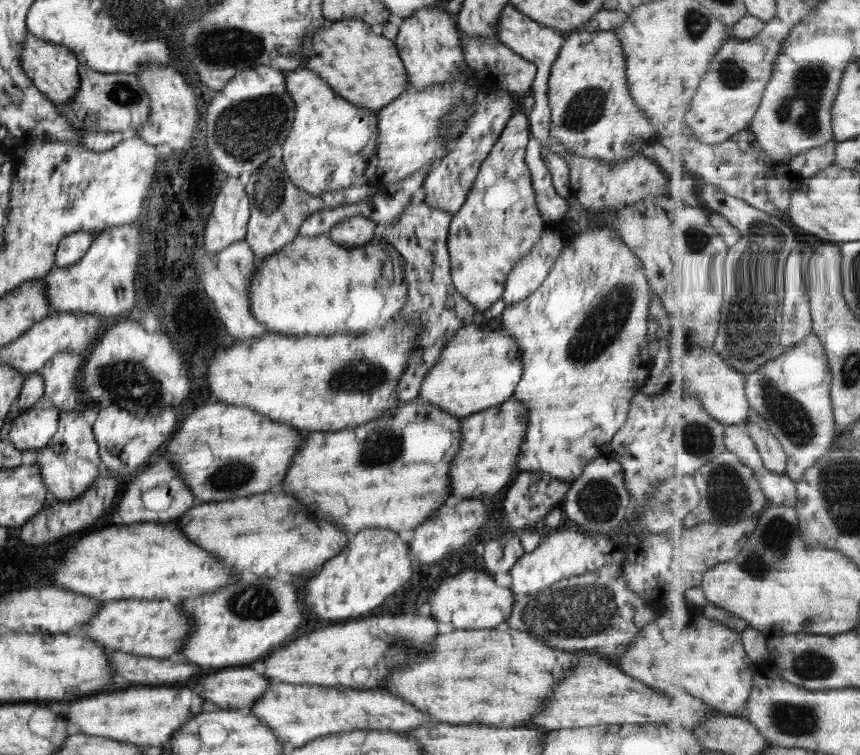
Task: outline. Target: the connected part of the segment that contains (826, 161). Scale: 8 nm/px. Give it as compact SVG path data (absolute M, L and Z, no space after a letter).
M832 140L824 146L805 151L786 164L784 169L797 177L815 176L834 164L837 156L837 143L837 140Z

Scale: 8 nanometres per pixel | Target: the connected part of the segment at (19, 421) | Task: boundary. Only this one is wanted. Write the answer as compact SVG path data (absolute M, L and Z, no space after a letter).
M38 402L19 413L11 422L7 430L7 438L17 450L41 450L49 443L57 430L59 411L52 404L39 405Z

